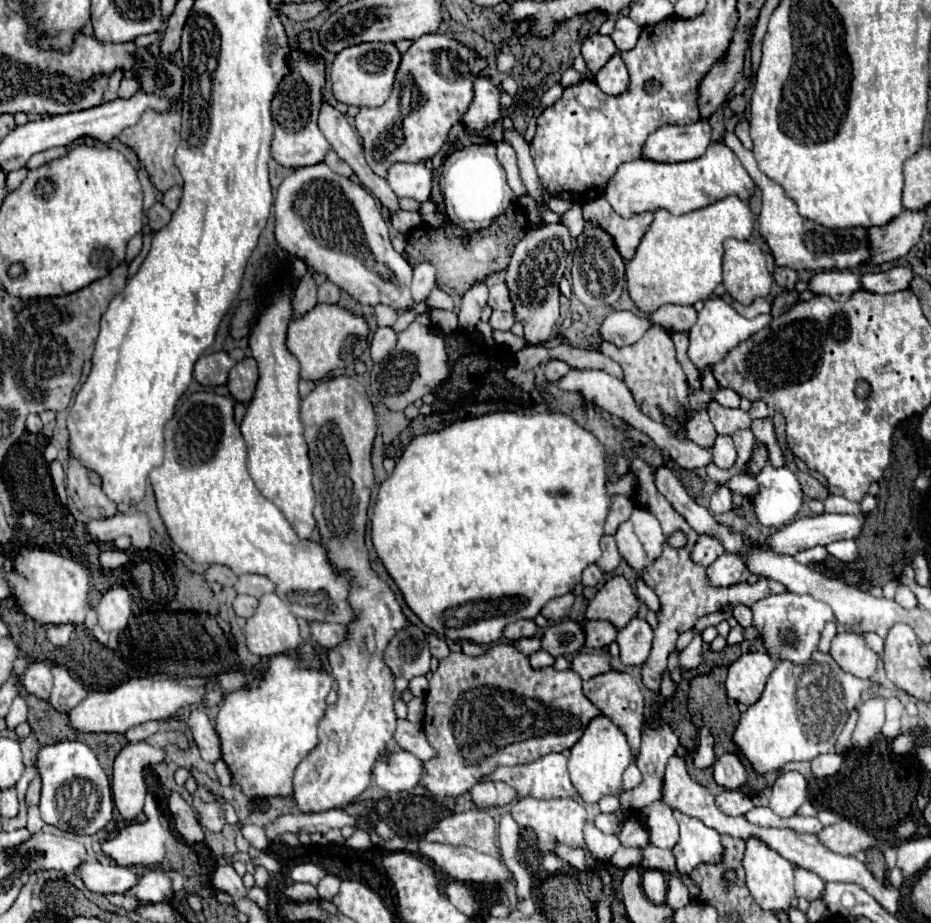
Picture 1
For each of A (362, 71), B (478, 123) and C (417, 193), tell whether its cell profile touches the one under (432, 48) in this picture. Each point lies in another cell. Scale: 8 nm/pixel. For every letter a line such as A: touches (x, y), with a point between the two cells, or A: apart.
A: touches (391, 89)
B: touches (473, 97)
C: touches (401, 162)

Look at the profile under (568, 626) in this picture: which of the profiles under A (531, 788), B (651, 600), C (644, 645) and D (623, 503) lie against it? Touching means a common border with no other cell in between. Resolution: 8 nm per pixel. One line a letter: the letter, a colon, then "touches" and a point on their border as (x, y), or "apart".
A: apart
B: apart
C: apart
D: apart

